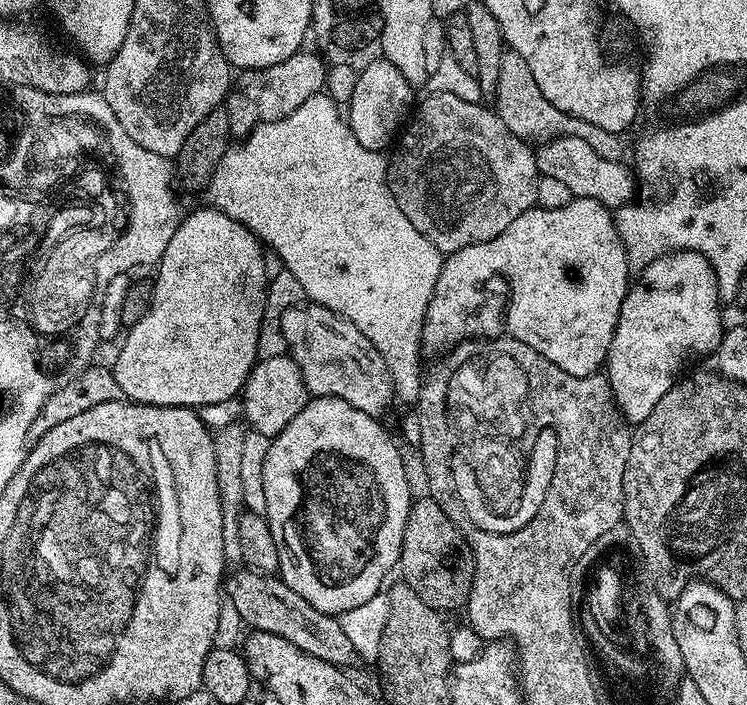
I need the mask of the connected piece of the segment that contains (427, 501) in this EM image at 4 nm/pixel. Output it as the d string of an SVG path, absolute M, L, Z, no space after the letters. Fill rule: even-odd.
M430 498L413 499L412 509L406 518L404 541L400 547L398 572L404 575L401 576L403 583L408 584L410 590L414 590L414 594L418 594L418 598L422 598L422 602L426 602L426 606L436 609L441 614L449 614L448 612L454 611L455 608L463 609L467 605L468 595L474 582L472 550L468 547L468 542L462 533L454 526L454 522L450 522L450 518L446 518L446 510L442 510L442 506L438 506L438 502L434 502Z

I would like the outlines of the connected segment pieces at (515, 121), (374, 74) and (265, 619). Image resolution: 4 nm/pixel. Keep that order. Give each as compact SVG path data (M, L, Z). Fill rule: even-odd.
M511 50L505 51L502 66L498 70L494 108L499 112L504 125L525 142L533 142L532 140L543 142L557 140L563 136L573 136L582 138L582 142L586 142L594 150L594 154L598 154L598 158L617 162L625 159L624 144L620 141L623 139L617 133L602 130L602 126L590 126L590 122L582 122L582 118L574 118L558 110L558 106L554 106L554 102L549 102L546 94L538 90L538 82L534 82L534 74L530 74L530 66L526 66L526 61Z
M377 58L364 70L362 68L354 88L354 97L351 98L346 112L354 138L357 138L366 150L385 151L399 133L403 120L407 117L406 112L410 112L413 107L412 92L412 85L406 82L401 72L386 59Z
M251 570L233 571L226 580L226 596L227 599L232 600L243 623L249 629L269 632L278 638L284 638L298 650L314 658L322 658L322 662L348 666L348 663L354 660L352 647L342 630L339 619L310 606L306 598L290 590L290 586L286 586L284 581L275 575Z

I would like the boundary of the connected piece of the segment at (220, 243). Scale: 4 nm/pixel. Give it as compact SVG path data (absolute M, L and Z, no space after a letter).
M211 206L203 207L197 212L190 213L189 216L187 213L174 230L159 263L164 268L164 276L158 272L154 276L152 308L146 314L146 318L142 318L142 322L127 329L128 337L125 338L124 345L120 348L120 357L117 358L116 365L111 365L113 377L129 401L138 404L160 404L164 408L199 410L202 405L210 402L226 402L239 397L244 391L248 375L252 373L252 368L256 365L258 359L256 351L260 348L260 323L264 320L264 303L268 300L268 268L264 265L265 249L249 228L242 226L234 218L227 216L225 212L220 212Z

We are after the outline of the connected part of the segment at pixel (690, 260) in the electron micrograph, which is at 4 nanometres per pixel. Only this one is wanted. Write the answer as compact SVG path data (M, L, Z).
M669 252L650 262L637 280L624 296L606 361L616 406L632 426L654 414L660 392L670 383L678 363L715 353L726 331L720 325L720 285L701 252Z

